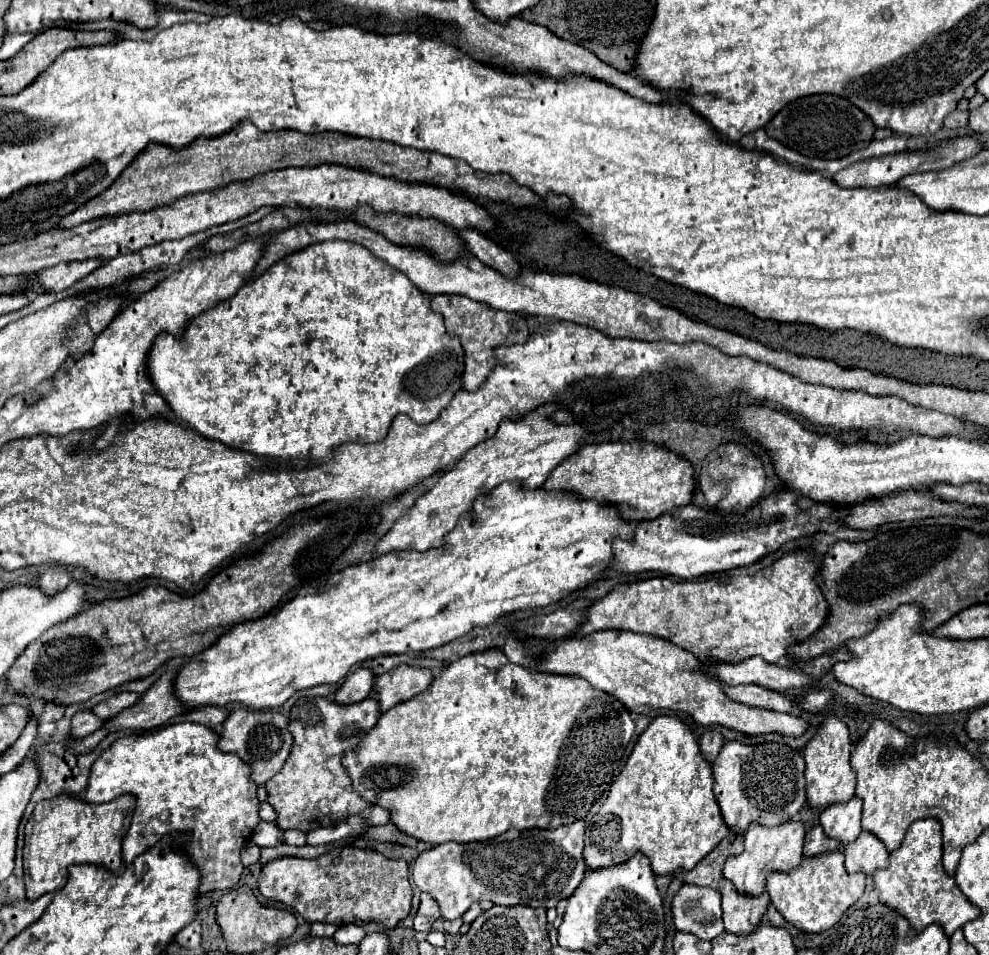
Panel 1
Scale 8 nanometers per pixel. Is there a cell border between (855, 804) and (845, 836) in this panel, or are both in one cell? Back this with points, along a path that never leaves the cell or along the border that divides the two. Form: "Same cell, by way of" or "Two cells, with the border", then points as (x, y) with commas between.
Same cell, by way of (854, 822)

